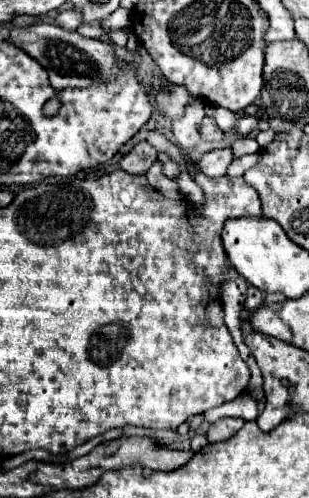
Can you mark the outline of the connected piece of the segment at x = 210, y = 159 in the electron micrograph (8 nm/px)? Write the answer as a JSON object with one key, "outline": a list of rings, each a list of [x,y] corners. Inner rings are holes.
{"outline":[[[222,148],[222,150],[212,150],[212,152],[206,152],[198,166],[202,172],[206,172],[208,176],[212,178],[218,178],[218,176],[224,176],[228,166],[232,164],[234,160],[234,154],[232,154],[232,148]]]}

